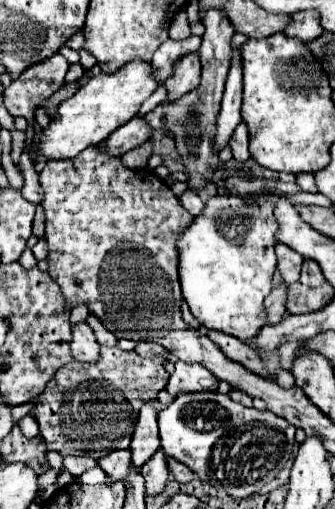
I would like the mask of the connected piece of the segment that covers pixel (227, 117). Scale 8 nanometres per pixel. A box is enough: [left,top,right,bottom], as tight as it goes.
[215,50,243,150]

